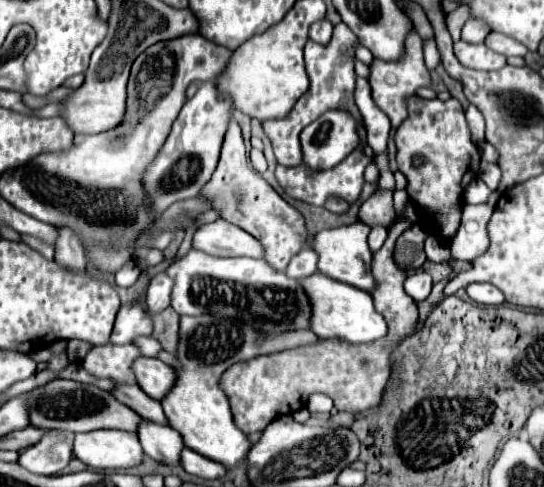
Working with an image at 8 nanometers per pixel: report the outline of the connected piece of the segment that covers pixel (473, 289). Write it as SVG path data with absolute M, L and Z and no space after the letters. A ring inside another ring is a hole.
M470 283L466 287L468 297L472 297L472 301L482 303L482 305L502 305L506 303L504 293L498 287L492 287L490 283Z

